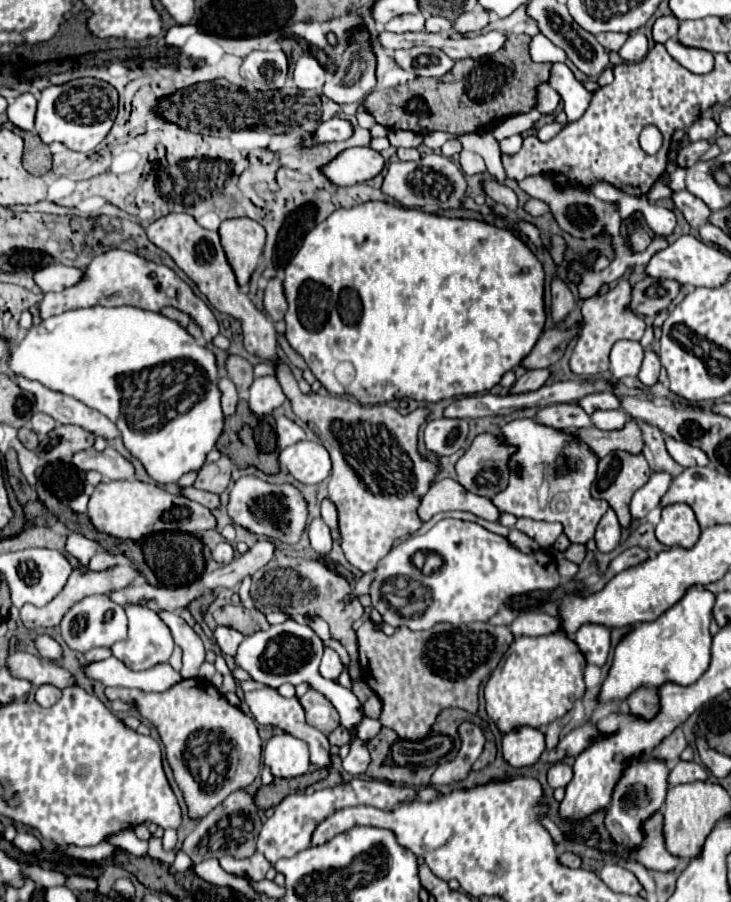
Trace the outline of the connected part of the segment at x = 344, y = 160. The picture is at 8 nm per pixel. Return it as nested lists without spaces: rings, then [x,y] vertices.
[[[353,147],[341,151],[335,159],[325,163],[321,171],[333,185],[347,187],[373,179],[381,173],[383,165],[385,161],[377,151],[369,147]]]

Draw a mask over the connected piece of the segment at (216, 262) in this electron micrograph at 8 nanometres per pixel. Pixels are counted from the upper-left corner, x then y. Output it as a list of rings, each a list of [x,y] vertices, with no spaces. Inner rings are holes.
[[[169,213],[167,217],[161,217],[157,221],[153,221],[147,227],[147,237],[151,243],[155,243],[159,249],[167,251],[171,255],[171,259],[177,263],[177,267],[195,281],[195,285],[199,287],[199,291],[209,299],[209,303],[221,311],[221,313],[229,313],[231,317],[239,319],[243,325],[243,341],[245,341],[245,349],[261,359],[275,359],[275,347],[277,347],[277,339],[275,339],[275,327],[271,323],[269,317],[265,317],[255,305],[253,301],[241,293],[237,279],[233,275],[233,269],[229,267],[229,261],[225,259],[225,251],[221,247],[219,241],[219,233],[215,231],[207,231],[203,227],[197,225],[197,221],[191,215],[185,213]]]

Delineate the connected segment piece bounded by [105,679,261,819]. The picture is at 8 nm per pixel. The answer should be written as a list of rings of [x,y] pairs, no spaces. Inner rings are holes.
[[[183,679],[163,693],[107,687],[105,695],[111,701],[123,699],[139,705],[139,713],[157,727],[191,819],[209,815],[209,811],[223,803],[233,791],[251,785],[259,775],[261,737],[255,719],[229,705],[209,681]]]

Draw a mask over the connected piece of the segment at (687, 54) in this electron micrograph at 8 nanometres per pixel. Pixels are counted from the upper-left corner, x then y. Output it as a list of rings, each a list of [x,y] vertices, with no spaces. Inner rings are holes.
[[[675,38],[669,39],[664,44],[669,55],[675,57],[683,67],[687,67],[691,73],[699,73],[699,75],[707,75],[709,71],[713,71],[715,67],[715,59],[713,53],[703,51],[703,49],[693,49],[693,47],[683,47],[679,45]]]

